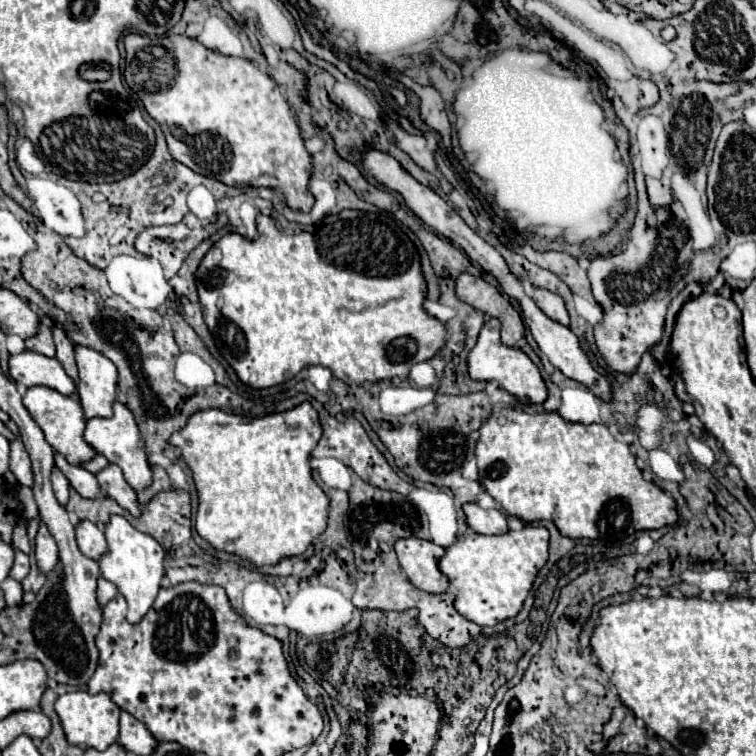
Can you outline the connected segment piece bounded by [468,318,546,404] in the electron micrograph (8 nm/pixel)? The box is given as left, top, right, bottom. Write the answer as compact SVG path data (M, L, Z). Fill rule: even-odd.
M490 318L482 326L478 334L478 342L468 354L468 374L472 380L496 382L502 390L518 398L522 404L542 404L546 400L546 386L544 386L538 366L522 350L504 346L500 342L500 320L498 318Z

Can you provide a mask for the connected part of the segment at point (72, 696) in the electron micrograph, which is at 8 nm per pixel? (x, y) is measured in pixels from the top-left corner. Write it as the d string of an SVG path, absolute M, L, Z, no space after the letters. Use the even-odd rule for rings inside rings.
M82 690L76 692L68 692L58 696L54 710L60 718L60 724L64 728L66 740L74 746L80 748L98 748L98 750L106 750L110 744L116 742L118 738L118 716L120 716L120 708L110 700L110 694L88 694Z

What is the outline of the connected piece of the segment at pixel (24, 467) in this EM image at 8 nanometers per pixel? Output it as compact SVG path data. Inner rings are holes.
M12 440L10 442L10 470L16 474L16 478L22 486L32 484L30 458L28 458L28 452L26 452L22 440Z

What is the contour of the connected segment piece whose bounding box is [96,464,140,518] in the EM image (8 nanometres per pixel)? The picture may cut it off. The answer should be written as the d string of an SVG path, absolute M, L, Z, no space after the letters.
M108 464L104 470L96 472L96 480L106 496L114 498L134 518L140 516L140 504L136 500L136 492L130 488L130 484L126 484L122 470L116 464Z

